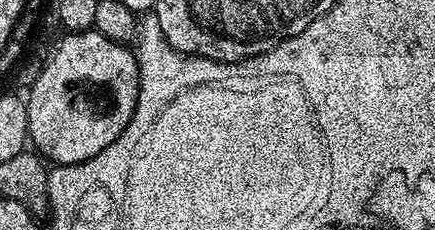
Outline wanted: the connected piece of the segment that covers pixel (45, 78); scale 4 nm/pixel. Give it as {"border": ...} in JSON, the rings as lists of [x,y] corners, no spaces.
{"border":[[[96,29],[74,31],[64,37],[66,39],[46,61],[45,68],[42,66],[38,70],[37,80],[28,88],[27,94],[29,139],[32,146],[53,165],[87,161],[95,157],[95,153],[103,153],[103,149],[123,133],[127,121],[131,121],[141,80],[137,56],[126,44],[111,41]]]}

